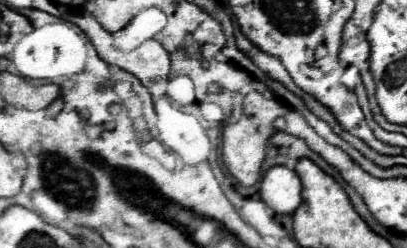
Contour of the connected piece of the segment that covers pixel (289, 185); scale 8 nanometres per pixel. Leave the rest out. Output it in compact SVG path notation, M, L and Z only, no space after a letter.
M273 166L261 182L259 196L275 214L293 214L303 202L301 180L293 170Z

